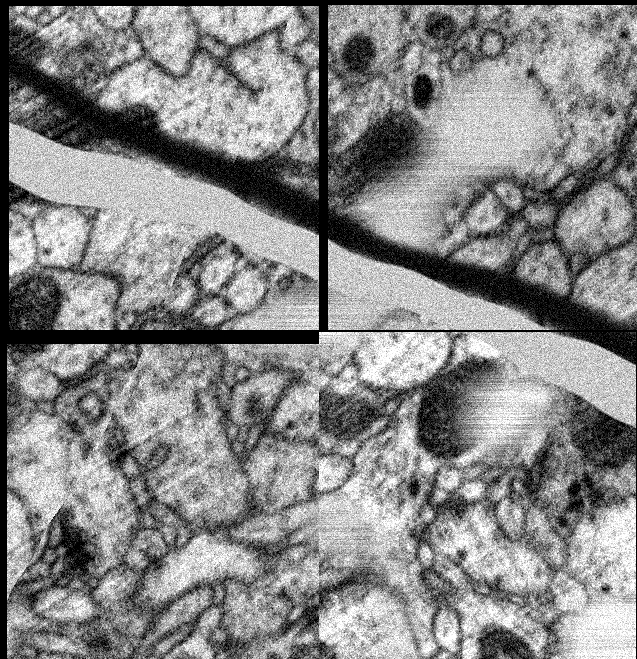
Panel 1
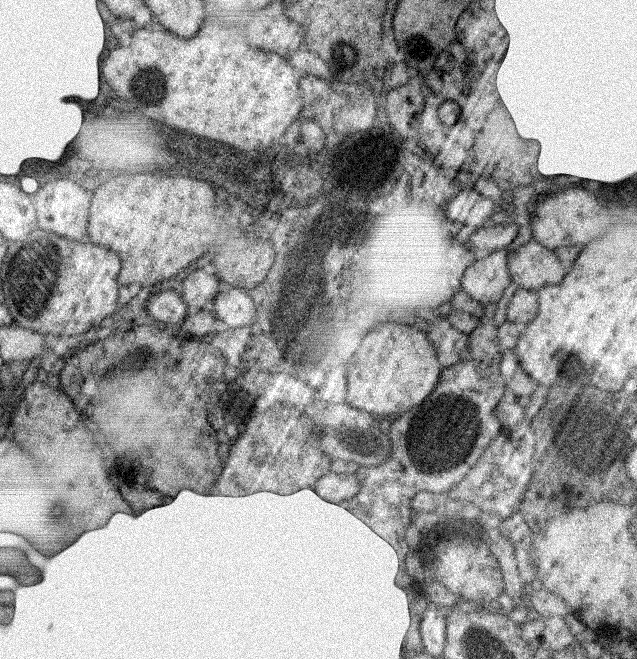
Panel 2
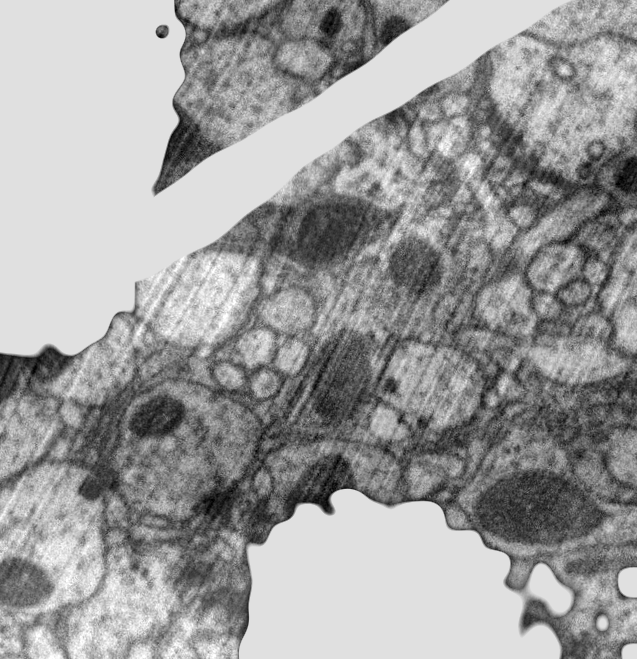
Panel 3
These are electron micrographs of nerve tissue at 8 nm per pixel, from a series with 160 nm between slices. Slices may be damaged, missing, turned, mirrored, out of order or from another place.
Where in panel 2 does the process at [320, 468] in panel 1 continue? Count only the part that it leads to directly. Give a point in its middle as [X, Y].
[332, 488]

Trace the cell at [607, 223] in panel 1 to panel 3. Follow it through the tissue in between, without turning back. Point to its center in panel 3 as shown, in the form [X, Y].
[556, 266]

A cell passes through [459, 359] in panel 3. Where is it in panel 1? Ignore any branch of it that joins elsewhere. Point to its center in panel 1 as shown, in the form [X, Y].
[404, 345]

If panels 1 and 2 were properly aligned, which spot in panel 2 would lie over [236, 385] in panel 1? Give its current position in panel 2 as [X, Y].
[223, 384]

